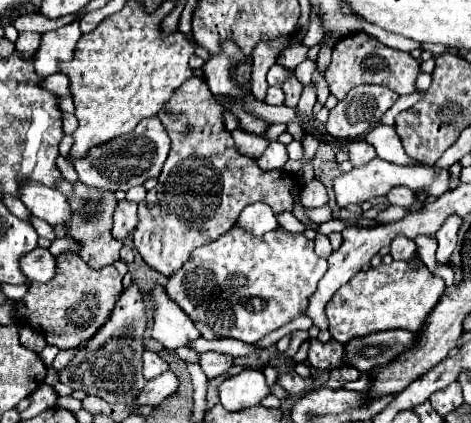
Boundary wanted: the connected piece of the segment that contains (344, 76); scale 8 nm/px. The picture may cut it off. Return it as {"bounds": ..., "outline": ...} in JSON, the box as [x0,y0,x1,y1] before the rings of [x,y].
{"bounds":[325,33,419,99],"outline":[[[351,33],[333,47],[333,59],[331,65],[325,71],[325,81],[329,83],[331,93],[337,99],[343,99],[349,89],[361,85],[361,83],[375,83],[375,85],[385,85],[391,91],[399,95],[409,95],[417,89],[417,75],[419,75],[419,61],[411,57],[411,53],[391,49],[383,45],[377,37],[367,35],[367,33]]]}

